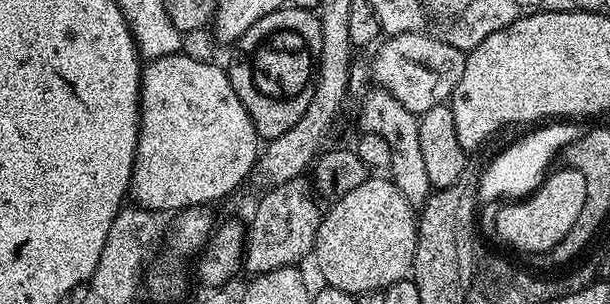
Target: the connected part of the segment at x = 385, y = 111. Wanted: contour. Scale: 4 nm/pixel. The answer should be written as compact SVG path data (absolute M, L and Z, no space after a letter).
M374 90L359 104L359 124L364 133L385 138L389 142L391 151L390 179L405 194L405 202L412 206L423 205L432 194L429 174L425 171L425 162L422 161L421 140L419 138L419 116L414 112L405 110L399 102L388 92Z

